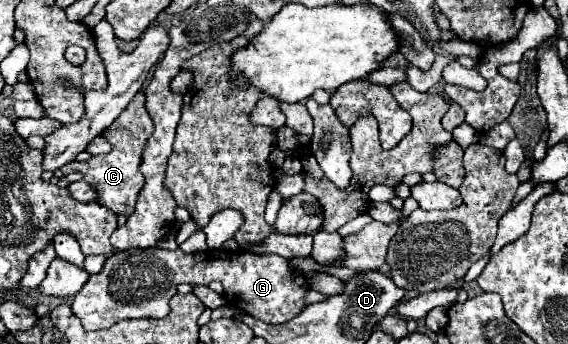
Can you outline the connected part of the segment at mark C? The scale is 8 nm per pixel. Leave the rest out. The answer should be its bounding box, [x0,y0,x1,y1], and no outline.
[62,91,154,217]

